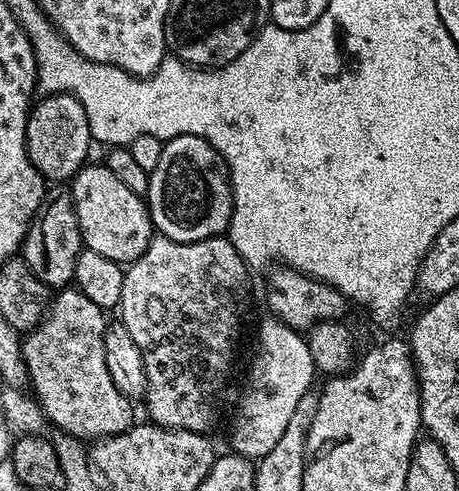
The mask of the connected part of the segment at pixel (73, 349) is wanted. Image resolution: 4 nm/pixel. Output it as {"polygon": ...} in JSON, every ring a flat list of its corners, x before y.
{"polygon":[[64,288,51,299,48,313,41,322,33,330,27,331,22,338,30,390,44,411,45,419,55,429,62,430,79,440,109,438,130,429,134,424,133,403,125,394,118,392,118,388,114,388,114,380,110,380,110,372,106,372,105,325,105,311,100,310,98,304,94,304,94,300,86,300,84,293,78,289]]}

